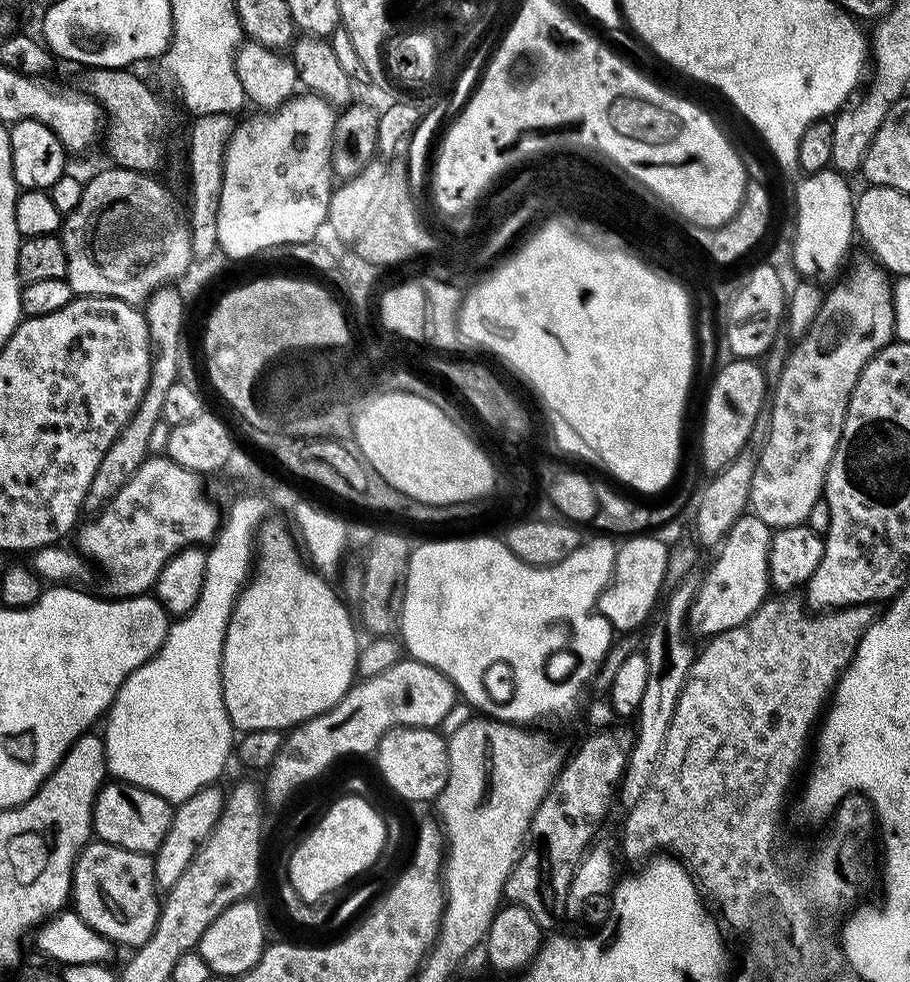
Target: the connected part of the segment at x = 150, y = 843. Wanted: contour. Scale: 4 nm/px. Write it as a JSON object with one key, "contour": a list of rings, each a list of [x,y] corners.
{"contour":[[[108,782],[97,792],[92,803],[92,830],[97,841],[154,854],[170,830],[173,811],[169,801],[150,790],[123,782]]]}

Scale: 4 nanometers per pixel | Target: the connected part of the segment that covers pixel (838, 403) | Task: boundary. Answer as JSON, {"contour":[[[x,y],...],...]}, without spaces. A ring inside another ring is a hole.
{"contour":[[[871,258],[858,261],[848,270],[828,288],[829,292],[823,293],[814,322],[810,322],[804,335],[791,345],[770,392],[770,434],[760,455],[760,466],[754,474],[754,482],[750,486],[748,503],[750,512],[772,530],[805,523],[810,510],[814,510],[816,503],[823,497],[826,470],[842,438],[842,426],[850,394],[858,382],[858,374],[862,374],[866,362],[870,362],[874,354],[878,354],[894,340],[893,281],[889,273]]]}

